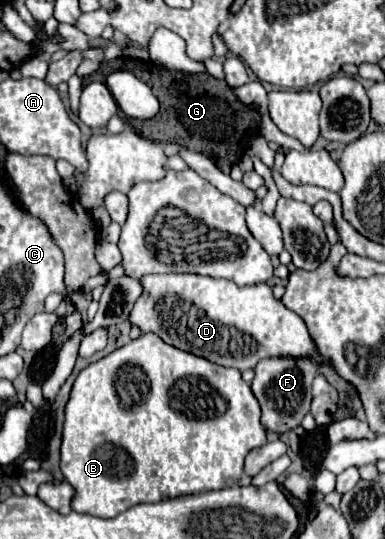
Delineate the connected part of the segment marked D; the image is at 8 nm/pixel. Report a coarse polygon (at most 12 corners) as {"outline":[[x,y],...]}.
{"outline":[[141,278],[129,320],[237,370],[333,368],[267,284]]}

